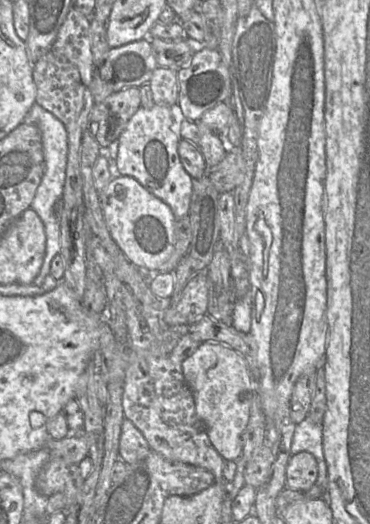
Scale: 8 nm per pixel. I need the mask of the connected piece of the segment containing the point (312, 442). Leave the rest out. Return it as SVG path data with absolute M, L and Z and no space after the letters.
M307 417L295 426L291 444L291 454L307 451L314 455L318 464L316 484L328 493L327 463L323 451L323 426Z

